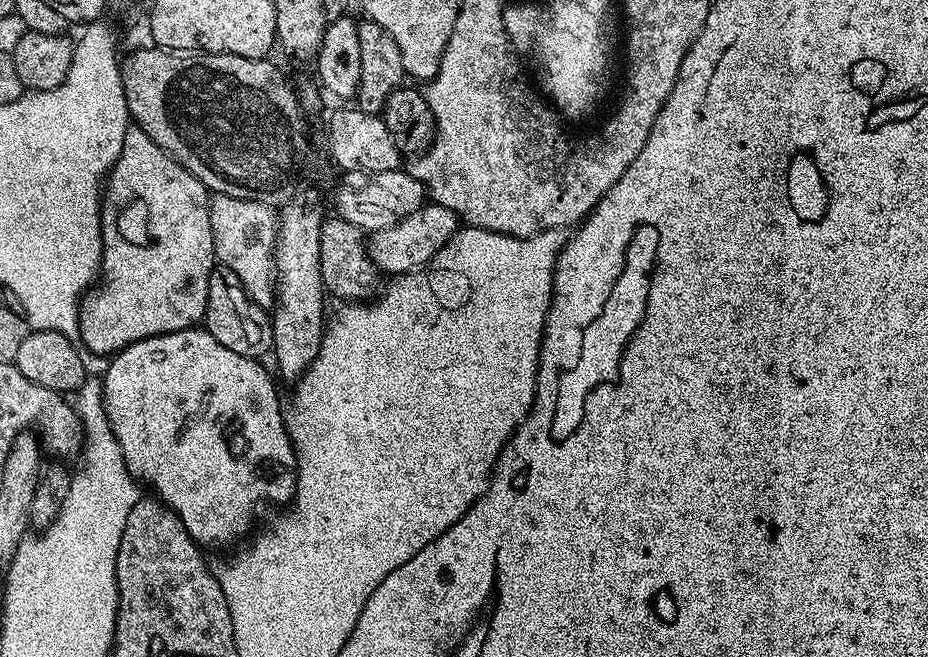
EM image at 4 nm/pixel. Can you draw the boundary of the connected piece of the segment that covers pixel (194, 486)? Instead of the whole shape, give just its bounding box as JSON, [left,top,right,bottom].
[102,326,296,546]

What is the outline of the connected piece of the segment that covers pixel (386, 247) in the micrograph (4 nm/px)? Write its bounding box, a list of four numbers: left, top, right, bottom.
[366,202,460,277]

